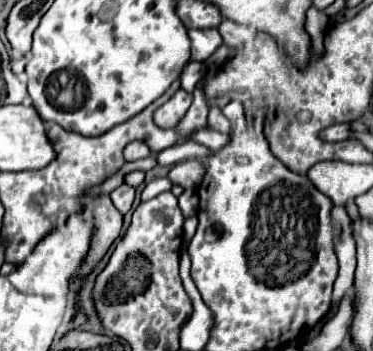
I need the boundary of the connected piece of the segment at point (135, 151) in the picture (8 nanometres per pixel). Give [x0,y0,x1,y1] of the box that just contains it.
[124,142,150,162]

